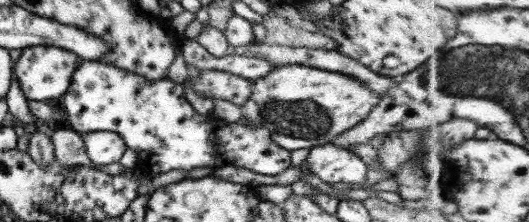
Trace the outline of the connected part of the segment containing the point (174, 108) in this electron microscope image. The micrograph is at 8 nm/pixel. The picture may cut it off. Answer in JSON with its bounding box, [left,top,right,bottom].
[63,59,290,176]

